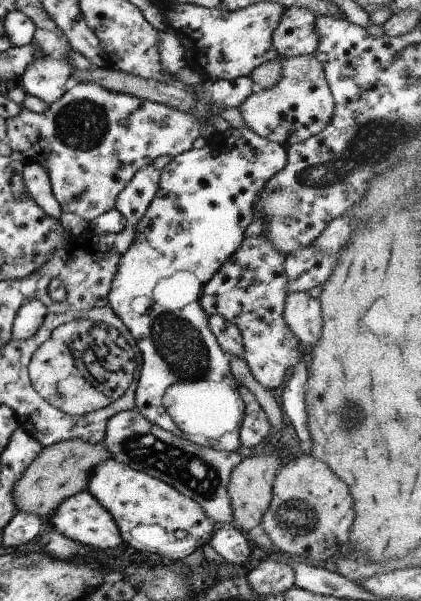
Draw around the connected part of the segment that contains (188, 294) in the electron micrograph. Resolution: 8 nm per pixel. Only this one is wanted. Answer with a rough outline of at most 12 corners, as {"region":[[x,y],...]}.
{"region":[[245,125],[174,156],[108,306],[135,395],[203,382],[199,444],[242,445],[244,402],[198,299],[241,246],[284,146]]}

